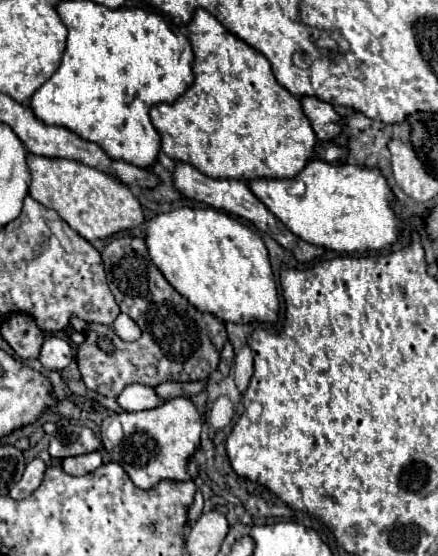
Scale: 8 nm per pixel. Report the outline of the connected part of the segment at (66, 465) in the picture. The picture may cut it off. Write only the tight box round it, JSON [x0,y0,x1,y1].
[63,449,103,475]

